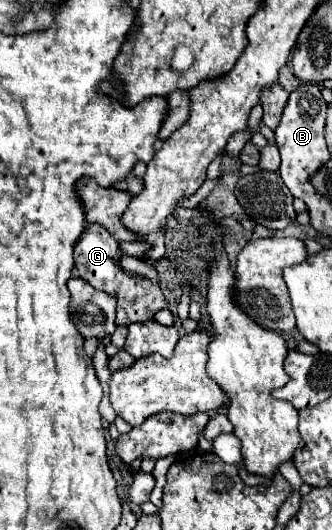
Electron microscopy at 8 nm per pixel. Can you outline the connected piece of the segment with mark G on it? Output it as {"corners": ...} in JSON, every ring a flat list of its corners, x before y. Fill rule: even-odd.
{"corners":[[96,222,86,224,84,232,80,234,78,242,74,244,74,262,76,262,78,276,82,280,90,282,94,288,104,290,104,292,112,292,116,296,116,300,118,300,116,324,118,326,128,326,132,322,154,320,154,314,164,310,166,304,168,304,160,286,150,282,148,278,134,276,134,274,126,272,122,266,118,266,120,258,122,258,120,242,104,226,98,226]]}

